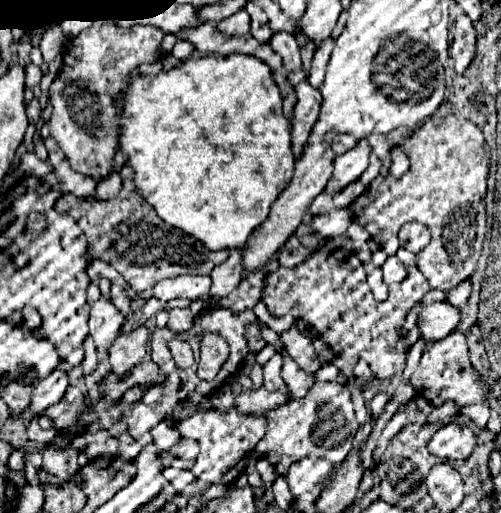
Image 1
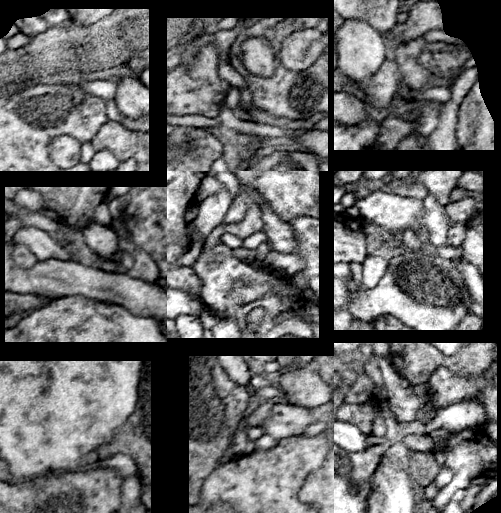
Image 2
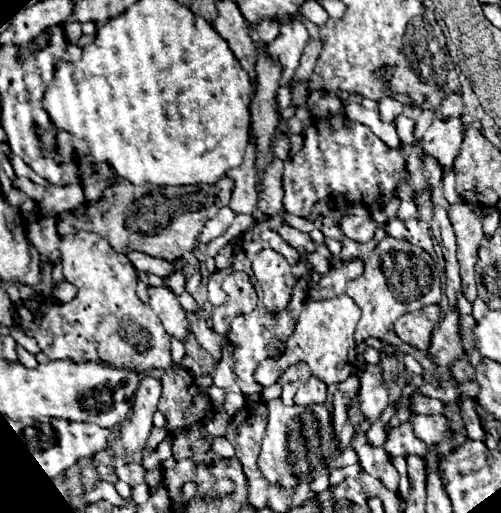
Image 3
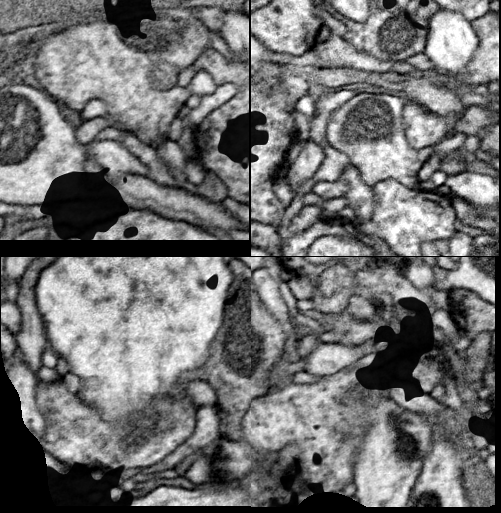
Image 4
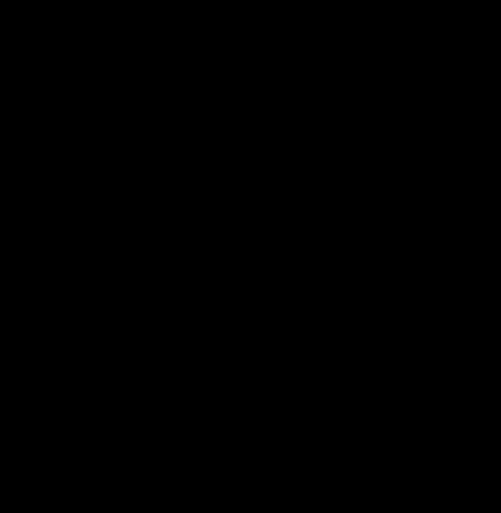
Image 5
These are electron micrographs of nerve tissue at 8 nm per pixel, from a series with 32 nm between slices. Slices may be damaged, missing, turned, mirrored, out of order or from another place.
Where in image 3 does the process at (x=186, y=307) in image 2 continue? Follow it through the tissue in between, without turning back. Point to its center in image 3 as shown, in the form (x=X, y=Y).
(x=244, y=200)

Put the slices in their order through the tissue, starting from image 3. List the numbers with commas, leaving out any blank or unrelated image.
3, 4, 1, 2

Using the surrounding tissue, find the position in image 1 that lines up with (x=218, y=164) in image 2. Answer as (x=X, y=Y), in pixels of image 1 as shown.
(x=365, y=368)

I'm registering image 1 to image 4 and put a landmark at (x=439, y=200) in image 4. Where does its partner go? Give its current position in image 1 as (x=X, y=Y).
(x=233, y=473)

